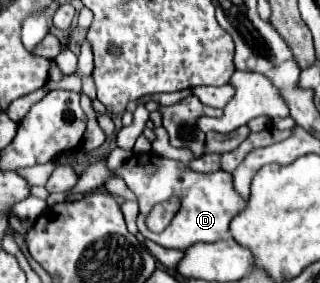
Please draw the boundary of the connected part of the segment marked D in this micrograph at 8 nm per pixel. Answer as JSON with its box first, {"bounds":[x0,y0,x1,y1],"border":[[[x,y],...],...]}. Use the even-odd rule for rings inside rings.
{"bounds":[118,153,246,251],"border":[[[144,153],[144,155],[132,155],[118,171],[118,177],[122,177],[128,185],[128,189],[136,195],[140,213],[138,213],[138,231],[168,249],[180,249],[186,251],[190,245],[198,241],[220,241],[228,237],[228,225],[232,217],[246,205],[238,193],[232,187],[232,175],[226,175],[224,171],[214,173],[196,173],[192,169],[184,169],[178,161],[164,161],[162,157],[156,157],[156,153]],[[178,195],[182,199],[180,211],[174,215],[172,223],[162,233],[152,233],[144,225],[144,217],[148,211],[170,197]]]}

